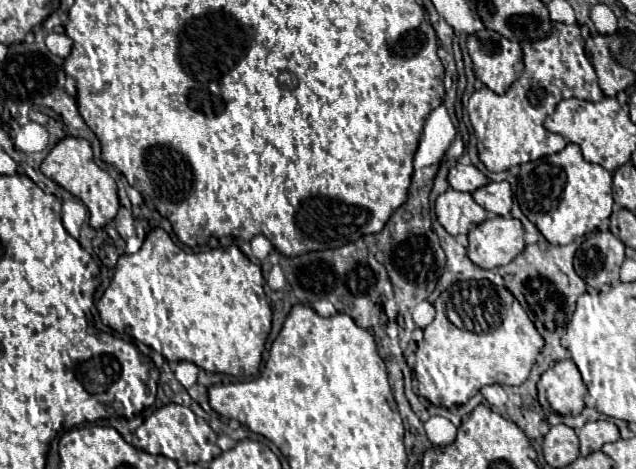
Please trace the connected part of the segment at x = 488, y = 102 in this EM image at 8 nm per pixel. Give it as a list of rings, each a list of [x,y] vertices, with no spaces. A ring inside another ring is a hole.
[[[553,25],[553,33],[541,41],[525,41],[525,71],[501,97],[487,87],[475,91],[469,99],[467,111],[471,125],[477,135],[479,159],[487,171],[507,171],[515,165],[535,161],[545,155],[561,151],[567,141],[561,135],[553,135],[543,129],[545,117],[549,117],[557,103],[575,97],[587,101],[601,101],[603,91],[597,85],[597,75],[593,65],[585,55],[585,41],[581,37],[579,25]]]

